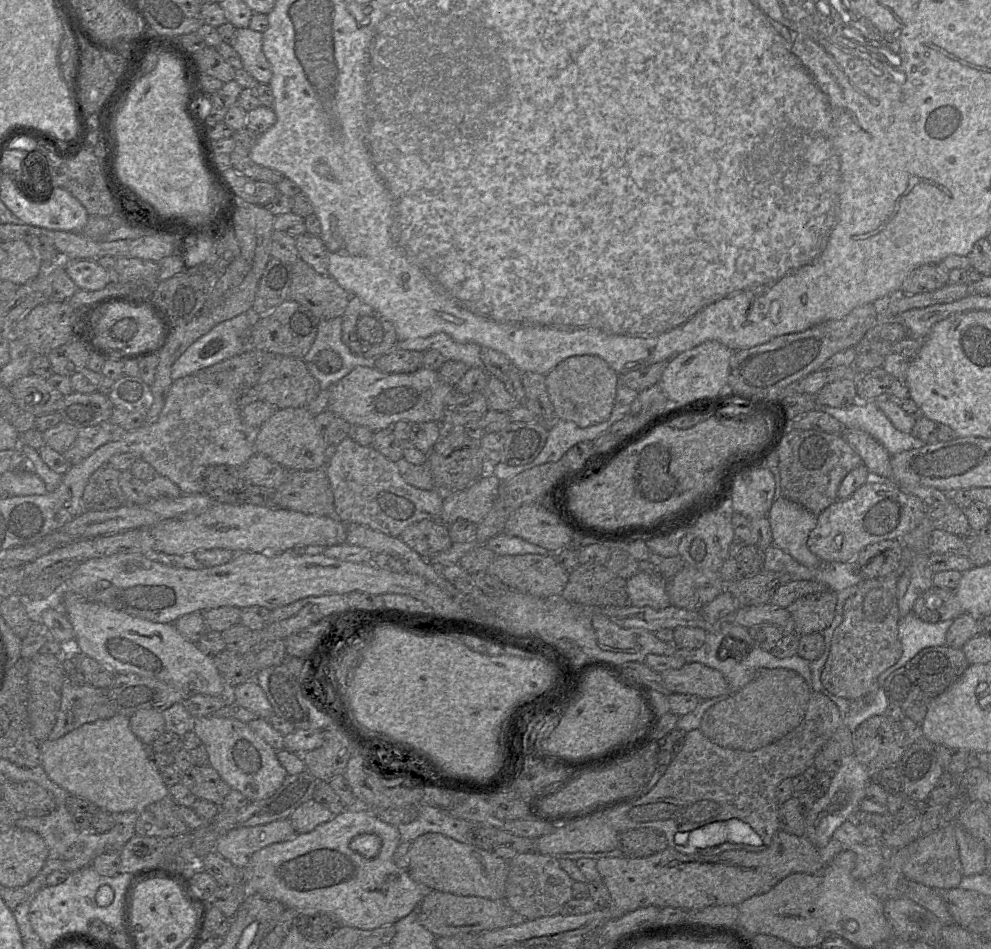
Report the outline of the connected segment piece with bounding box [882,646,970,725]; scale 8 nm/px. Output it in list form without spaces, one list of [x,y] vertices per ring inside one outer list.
[[[949,646],[928,647],[891,673],[882,690],[889,704],[899,706],[907,718],[922,724],[930,703],[944,693],[970,666],[962,649]]]

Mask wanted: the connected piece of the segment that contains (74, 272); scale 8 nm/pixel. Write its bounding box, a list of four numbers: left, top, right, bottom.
[66,260,108,291]

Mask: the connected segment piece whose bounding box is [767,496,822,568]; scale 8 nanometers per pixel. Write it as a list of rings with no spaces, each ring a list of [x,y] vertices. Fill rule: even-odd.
[[[781,496],[774,499],[767,518],[772,545],[808,568],[816,568],[822,563],[807,546],[808,536],[817,524],[817,515]]]

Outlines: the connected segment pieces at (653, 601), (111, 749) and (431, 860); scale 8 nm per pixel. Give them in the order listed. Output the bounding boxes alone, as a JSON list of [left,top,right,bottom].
[[627,571,671,609],[40,714,169,813],[407,833,509,900]]

